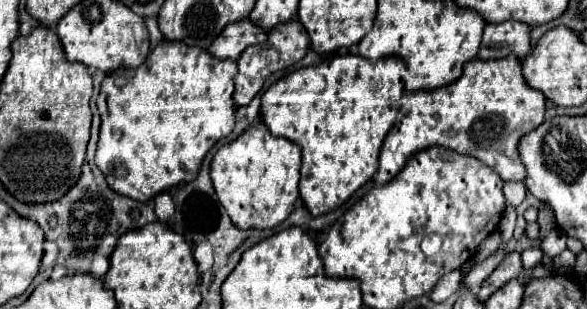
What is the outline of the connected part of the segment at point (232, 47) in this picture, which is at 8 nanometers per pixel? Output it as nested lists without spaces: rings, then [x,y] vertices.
[[[240,20],[222,30],[222,34],[212,42],[208,52],[218,60],[238,60],[238,56],[254,44],[264,44],[268,34],[254,26],[250,20]]]

